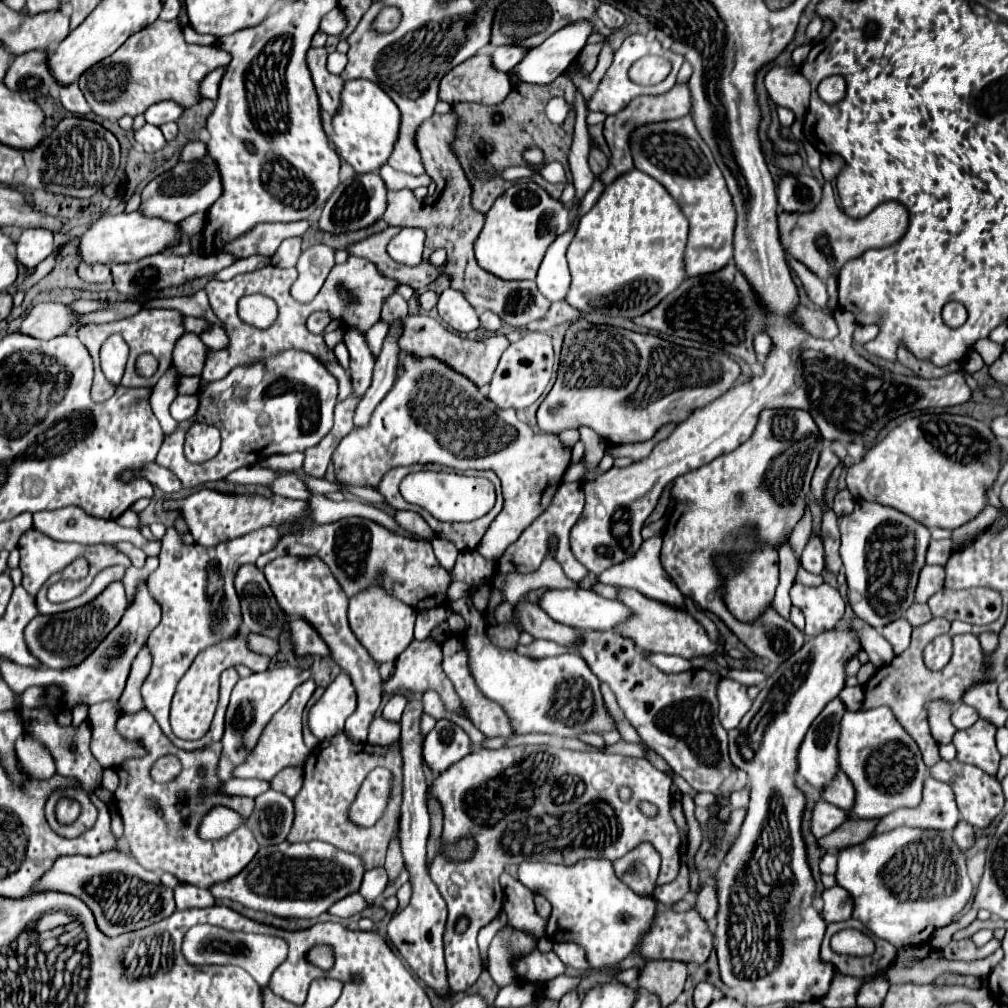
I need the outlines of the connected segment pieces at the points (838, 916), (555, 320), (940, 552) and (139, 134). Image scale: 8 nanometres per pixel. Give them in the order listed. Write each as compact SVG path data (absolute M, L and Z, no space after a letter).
M838 885L832 889L826 889L822 893L822 899L824 899L822 917L826 923L840 923L840 921L848 921L852 917L854 899L846 889L842 889Z
M558 301L558 303L552 303L552 307L546 313L544 319L530 323L528 329L532 329L532 331L550 331L550 329L554 329L562 323L574 323L580 317L582 317L582 313L576 311L572 305L568 305L564 301Z
M932 539L930 547L928 547L928 553L926 553L926 563L946 565L950 553L952 553L952 541L950 539L942 539L942 541Z
M146 123L138 131L134 131L134 139L144 147L146 153L160 151L166 145L166 139L164 139L162 131L156 125L150 125L150 123Z

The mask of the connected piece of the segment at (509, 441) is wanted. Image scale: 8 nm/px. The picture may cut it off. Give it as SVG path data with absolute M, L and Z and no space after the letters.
M408 353L402 361L402 371L398 371L394 387L388 391L388 395L378 403L374 409L368 425L354 427L336 447L334 451L334 473L336 481L346 487L378 487L380 479L394 467L406 467L406 465L428 465L438 463L444 467L450 467L458 473L464 473L468 469L478 471L494 471L498 479L502 481L502 495L504 495L504 507L498 513L498 517L492 521L490 529L486 531L484 539L478 545L478 553L486 559L498 561L498 557L506 551L508 545L512 545L522 531L538 519L552 503L552 497L560 485L560 479L564 477L570 459L572 449L566 447L558 435L544 433L544 431L532 431L528 423L520 421L514 409L500 409L490 399L486 399L478 387L448 367L444 361L436 357L416 357L414 353Z

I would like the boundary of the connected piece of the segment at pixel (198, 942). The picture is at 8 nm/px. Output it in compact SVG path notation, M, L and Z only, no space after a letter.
M196 925L186 933L182 951L184 951L184 957L192 965L202 965L202 963L204 965L238 965L244 971L248 971L256 979L258 985L266 987L272 971L286 959L288 943L282 937L274 937L274 935L232 933L220 927L212 927L212 925L206 925L206 927Z

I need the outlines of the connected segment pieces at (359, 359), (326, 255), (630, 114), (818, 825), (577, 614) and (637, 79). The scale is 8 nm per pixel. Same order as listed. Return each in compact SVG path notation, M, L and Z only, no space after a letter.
M356 327L346 329L344 343L350 351L350 377L354 383L354 395L364 395L364 391L372 381L372 369L376 357L368 347L366 335Z
M312 245L310 249L302 251L296 269L298 279L294 281L290 293L302 301L308 303L314 299L314 295L320 291L324 279L328 277L328 271L334 265L334 249L326 245Z
M676 83L664 95L658 95L658 97L636 97L620 113L606 117L606 121L604 121L604 137L606 137L606 143L608 143L608 149L610 149L610 165L600 175L600 179L606 185L612 183L618 175L622 175L622 173L626 173L626 171L630 171L634 167L632 155L626 153L626 147L628 147L628 141L630 141L630 135L632 135L634 129L638 129L638 127L642 127L646 123L660 123L660 121L668 121L668 119L678 119L678 117L684 117L684 113L688 113L690 101L688 101L688 95L684 95L684 93L688 93L688 85L686 83Z
M818 801L814 807L814 817L812 817L812 833L820 839L830 835L836 827L840 827L848 819L846 811L840 807L834 807L828 801Z
M550 589L544 593L544 597L540 599L540 607L556 621L576 627L580 631L614 631L620 623L628 621L630 611L628 607L618 601L618 599L606 599L600 597L594 591L586 591L586 589Z
M644 57L632 65L630 79L634 83L640 83L640 85L656 85L668 75L668 71L670 71L668 59Z

